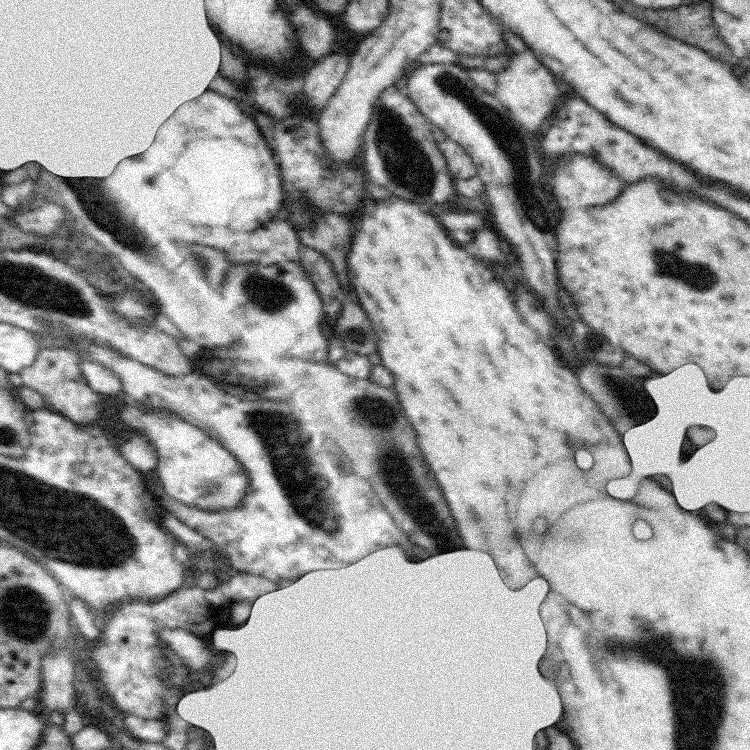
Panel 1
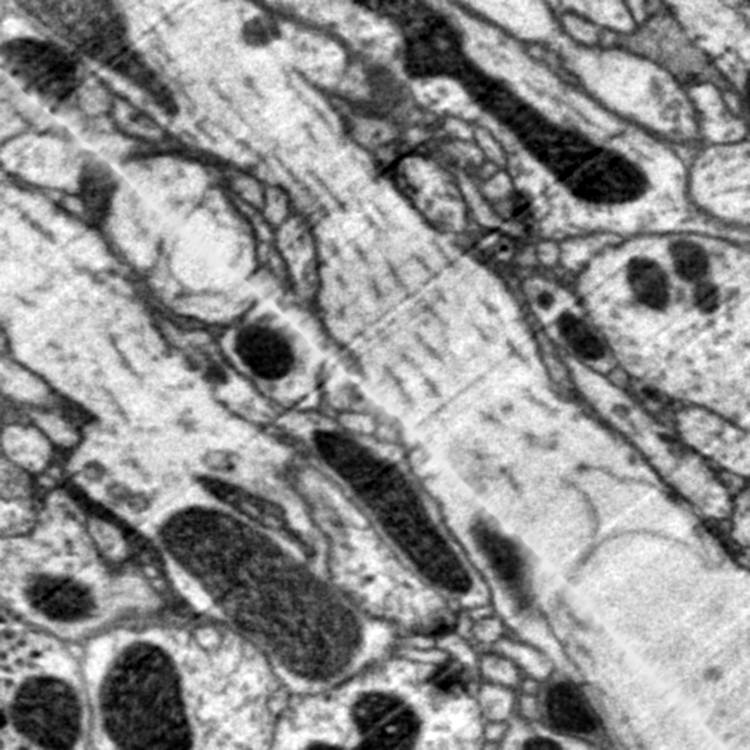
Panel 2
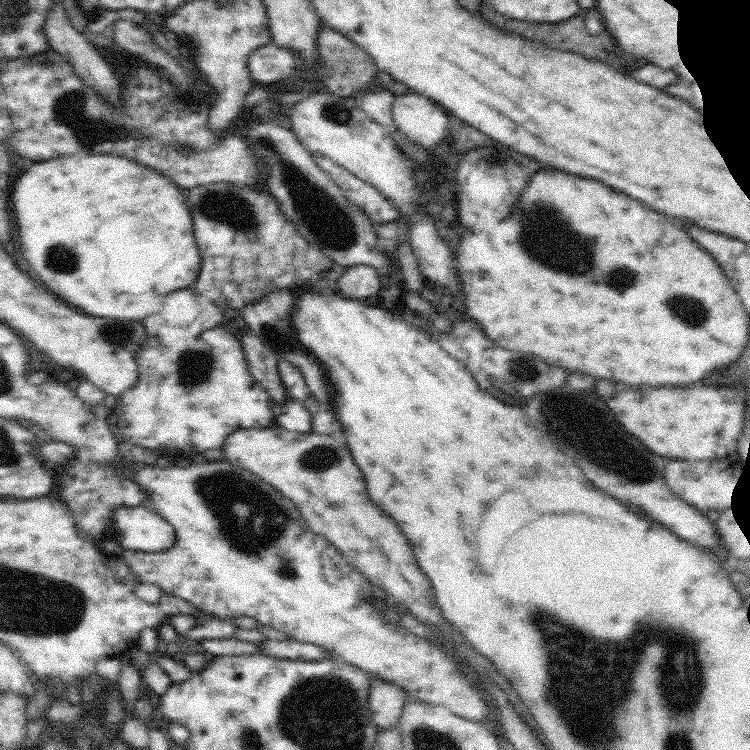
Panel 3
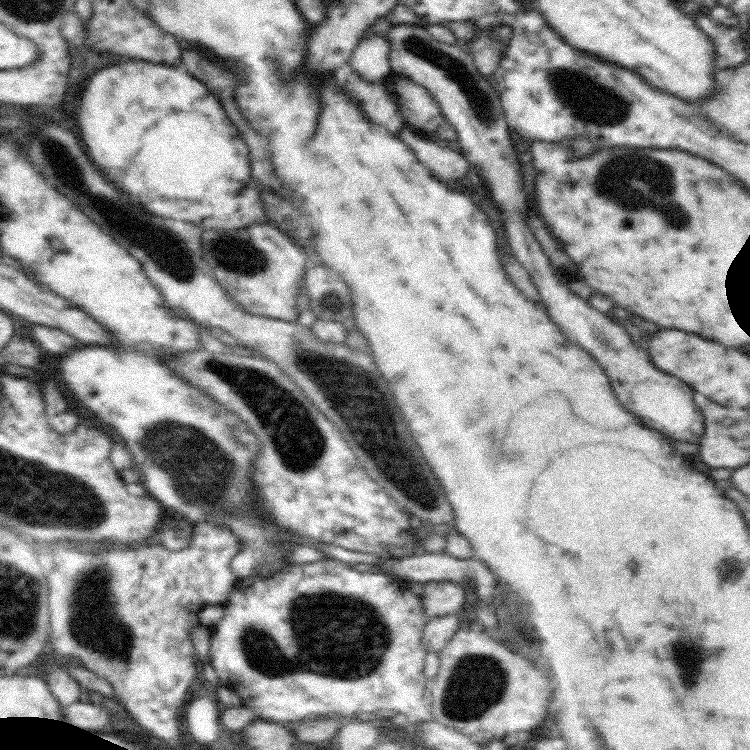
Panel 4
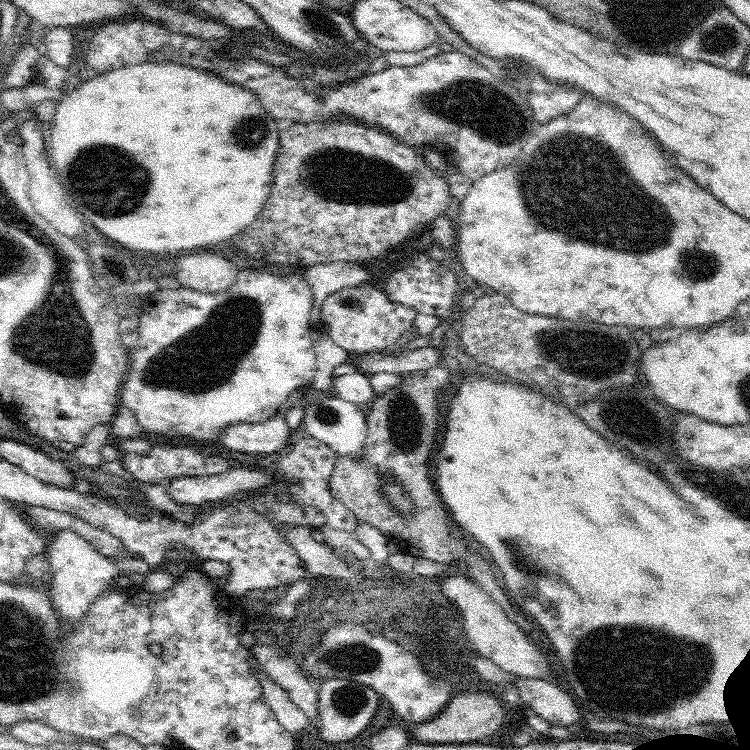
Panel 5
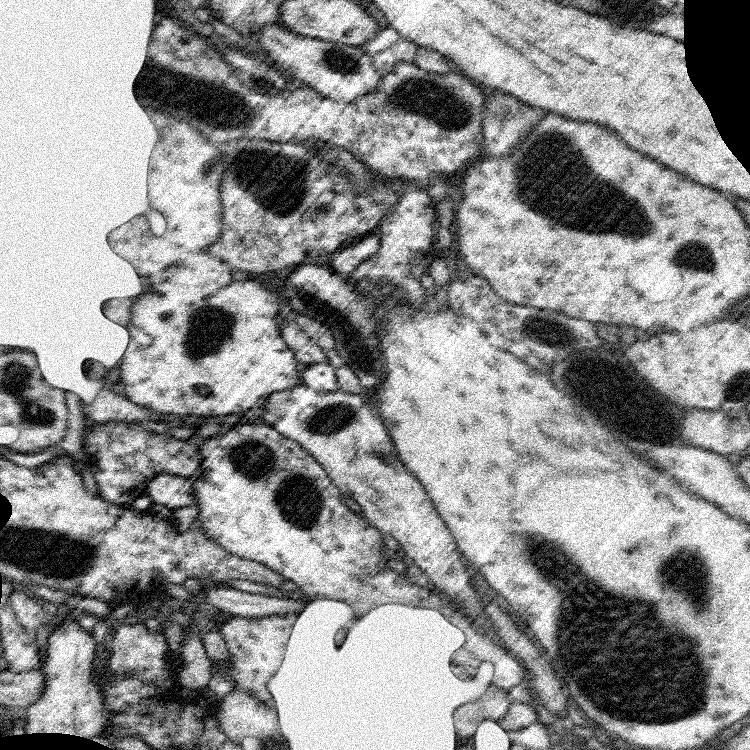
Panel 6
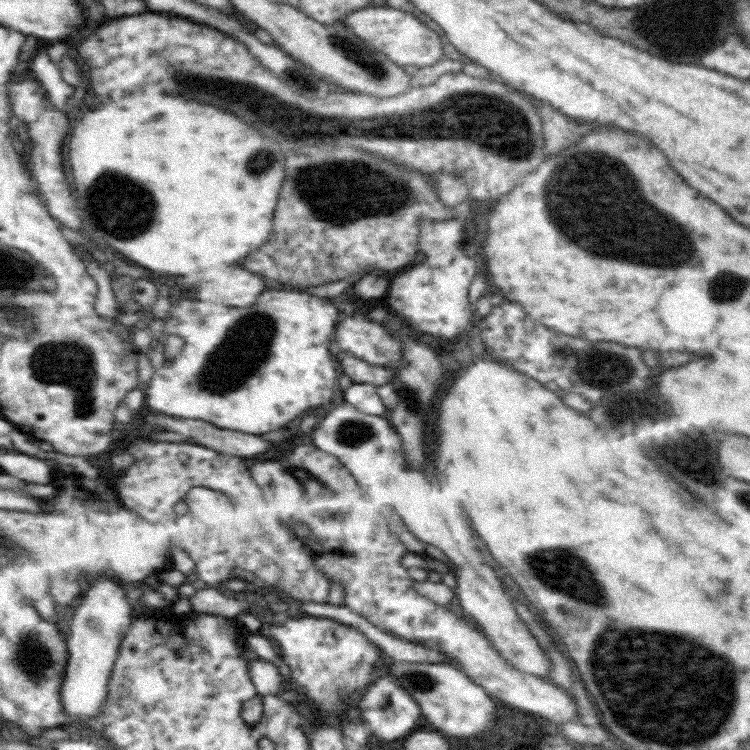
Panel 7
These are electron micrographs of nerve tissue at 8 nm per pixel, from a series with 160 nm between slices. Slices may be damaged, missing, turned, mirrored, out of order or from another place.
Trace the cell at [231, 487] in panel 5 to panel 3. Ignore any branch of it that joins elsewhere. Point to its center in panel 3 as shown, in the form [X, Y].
[137, 529]

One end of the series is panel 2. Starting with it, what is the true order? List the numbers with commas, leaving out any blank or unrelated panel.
2, 4, 1, 3, 6, 7, 5

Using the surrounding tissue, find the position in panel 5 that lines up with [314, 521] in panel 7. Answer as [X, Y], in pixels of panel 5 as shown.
[287, 507]

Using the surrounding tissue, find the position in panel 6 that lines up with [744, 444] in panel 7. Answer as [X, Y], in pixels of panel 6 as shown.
[702, 414]

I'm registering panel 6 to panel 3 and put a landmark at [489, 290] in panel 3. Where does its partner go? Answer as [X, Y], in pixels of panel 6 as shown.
[506, 242]

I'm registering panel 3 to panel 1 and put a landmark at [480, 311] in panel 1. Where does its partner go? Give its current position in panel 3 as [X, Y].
[407, 344]

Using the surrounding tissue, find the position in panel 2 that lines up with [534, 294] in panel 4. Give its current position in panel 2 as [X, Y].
[559, 378]

